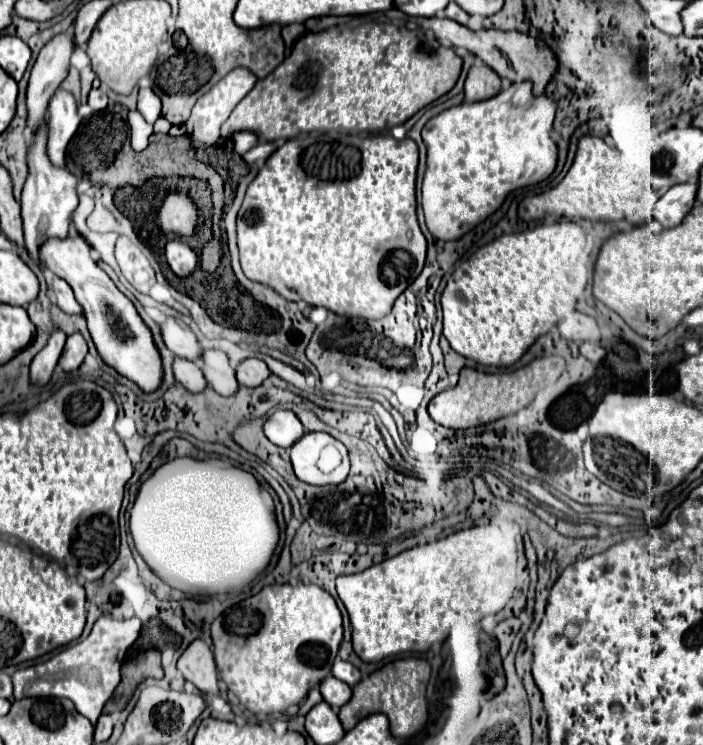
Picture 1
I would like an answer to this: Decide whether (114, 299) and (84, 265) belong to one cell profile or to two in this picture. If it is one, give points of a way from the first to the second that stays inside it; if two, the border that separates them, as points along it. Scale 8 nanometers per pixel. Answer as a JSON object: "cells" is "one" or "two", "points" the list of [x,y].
{"cells":"one","points":[[93,287]]}

